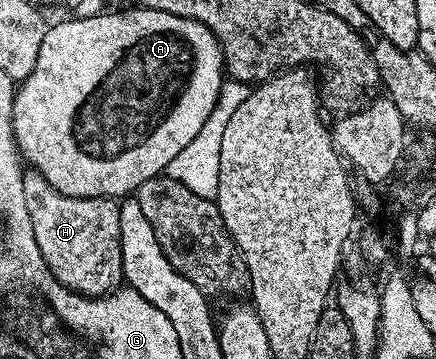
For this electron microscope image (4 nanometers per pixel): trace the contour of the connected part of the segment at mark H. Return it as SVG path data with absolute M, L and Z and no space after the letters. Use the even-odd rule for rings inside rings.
M40 176L24 177L24 196L28 200L28 212L32 216L32 232L36 236L36 244L40 248L40 252L44 256L44 260L48 264L48 268L52 272L52 276L56 276L56 280L60 280L60 284L64 284L70 290L75 290L78 294L84 294L87 298L101 298L111 292L119 289L122 277L122 241L120 240L120 212L118 211L119 203L112 198L73 198L67 194L62 194L56 188L52 188L52 184L48 184Z

